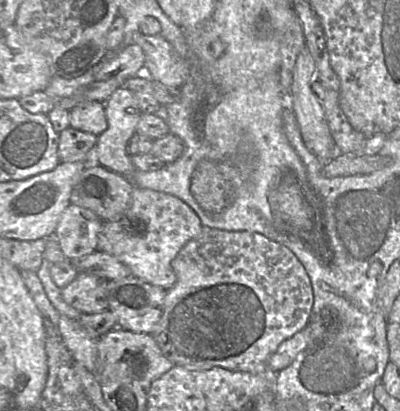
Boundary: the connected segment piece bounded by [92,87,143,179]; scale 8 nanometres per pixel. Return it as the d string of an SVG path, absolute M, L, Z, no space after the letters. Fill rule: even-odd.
M126 88L115 90L104 103L105 115L108 123L107 129L97 137L96 145L92 151L92 158L99 165L128 179L138 171L127 152L127 145L133 135L136 134L138 122L143 115L133 93Z

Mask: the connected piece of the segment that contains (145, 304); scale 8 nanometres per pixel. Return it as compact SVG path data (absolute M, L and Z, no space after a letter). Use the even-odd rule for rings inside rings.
M134 276L109 280L108 309L116 317L121 330L151 334L161 318L165 294L165 289Z

